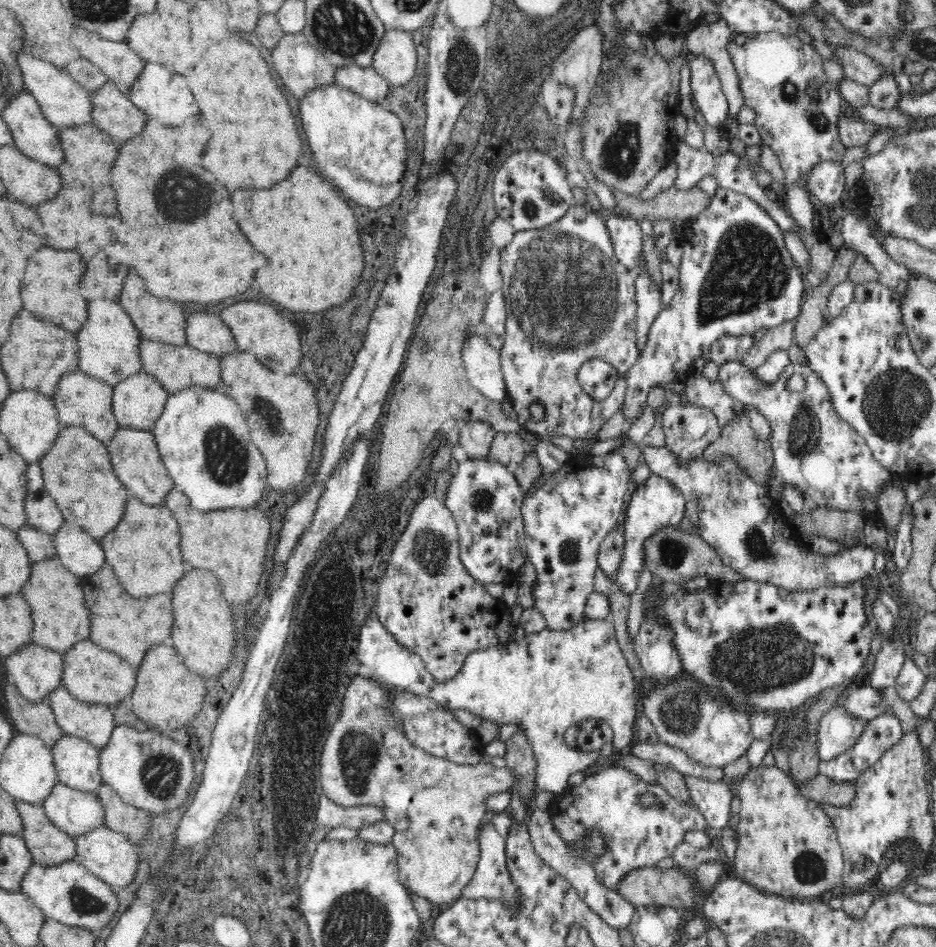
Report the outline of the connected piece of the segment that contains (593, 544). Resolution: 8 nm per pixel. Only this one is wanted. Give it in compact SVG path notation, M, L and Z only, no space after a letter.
M617 450L603 456L577 456L546 478L540 488L525 492L521 509L525 551L537 573L532 598L548 628L564 632L585 618L585 604L599 568L600 543L624 508L630 475Z

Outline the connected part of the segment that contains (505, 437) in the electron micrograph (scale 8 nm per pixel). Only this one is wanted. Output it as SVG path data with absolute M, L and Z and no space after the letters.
M496 433L489 451L489 458L510 469L518 467L527 455L526 443L518 434L512 433Z

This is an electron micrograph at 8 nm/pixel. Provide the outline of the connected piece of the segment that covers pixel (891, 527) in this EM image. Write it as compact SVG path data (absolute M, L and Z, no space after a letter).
M894 477L894 484L888 485L878 497L880 517L889 534L897 534L897 526L907 504L906 492L903 488L907 479L909 478Z

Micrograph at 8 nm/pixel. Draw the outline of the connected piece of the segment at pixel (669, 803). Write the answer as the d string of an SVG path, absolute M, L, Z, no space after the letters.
M610 765L599 772L588 775L576 787L566 788L554 793L548 809L553 828L560 833L564 843L572 850L578 850L578 842L583 842L585 832L598 829L604 839L604 854L600 854L592 865L598 882L609 889L616 889L619 880L627 872L644 867L656 867L656 864L668 856L673 856L675 849L685 842L684 836L690 830L707 830L704 815L696 806L681 804L660 784L650 784L658 800L664 802L664 810L642 810L634 804L634 780L638 776L622 765Z

